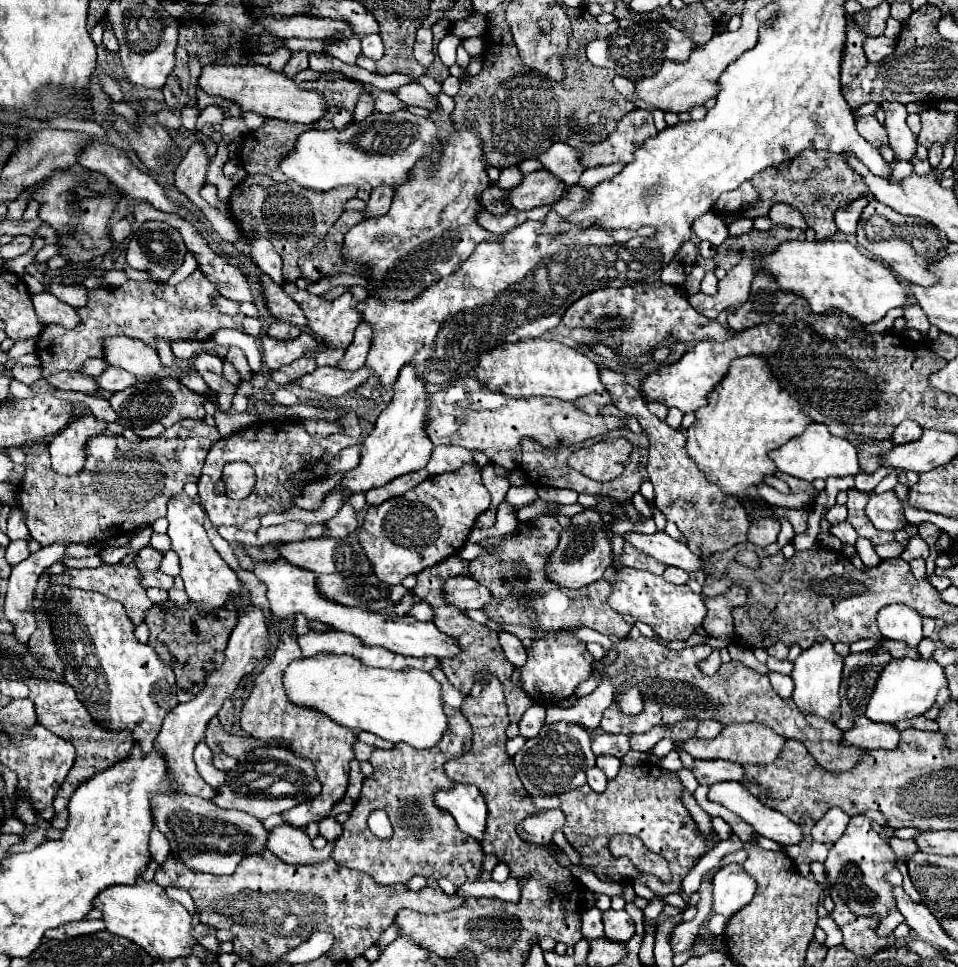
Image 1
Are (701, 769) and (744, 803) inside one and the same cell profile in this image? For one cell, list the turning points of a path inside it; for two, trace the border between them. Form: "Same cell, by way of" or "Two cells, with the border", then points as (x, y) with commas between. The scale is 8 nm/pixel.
Two cells, with the border (709, 787), (711, 787), (711, 785), (721, 784), (723, 781), (740, 782)

